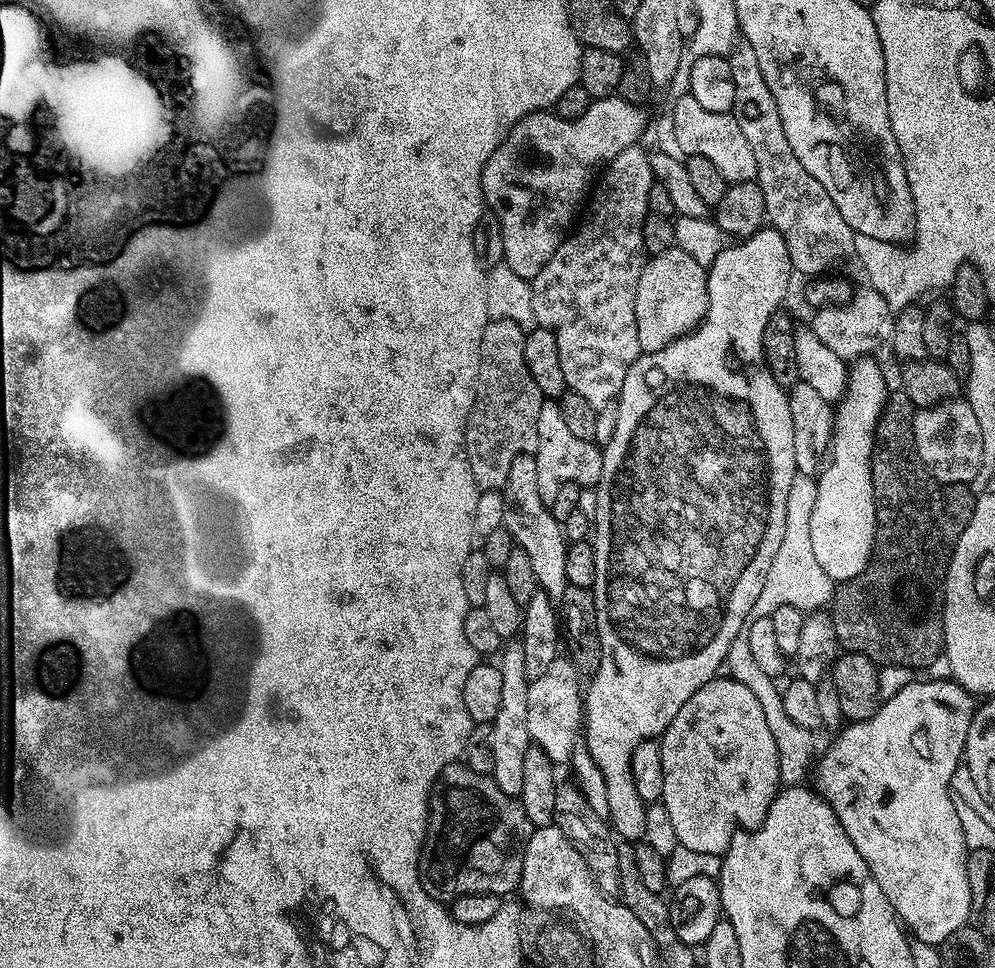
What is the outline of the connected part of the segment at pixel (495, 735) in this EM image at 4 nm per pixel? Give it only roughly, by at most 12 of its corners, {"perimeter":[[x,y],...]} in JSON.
{"perimeter":[[518,642],[498,656],[502,702],[491,723],[490,775],[519,797],[530,747],[530,681]]}

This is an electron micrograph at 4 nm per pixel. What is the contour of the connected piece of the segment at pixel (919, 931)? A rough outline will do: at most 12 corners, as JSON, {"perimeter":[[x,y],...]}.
{"perimeter":[[916,678],[814,768],[915,939],[965,927],[977,697]]}

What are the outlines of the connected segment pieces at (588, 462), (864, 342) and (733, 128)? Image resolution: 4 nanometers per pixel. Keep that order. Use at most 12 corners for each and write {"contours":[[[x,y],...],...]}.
{"contours":[[[555,399],[538,410],[538,490],[595,486],[601,445],[569,430]],[[864,286],[810,327],[846,362],[892,339],[894,310]],[[691,94],[672,108],[685,157],[718,166],[729,184],[755,180],[754,150],[732,113]]]}

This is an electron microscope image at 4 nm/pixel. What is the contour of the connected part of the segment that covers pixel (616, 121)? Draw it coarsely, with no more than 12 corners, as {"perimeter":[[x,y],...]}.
{"perimeter":[[641,105],[533,110],[480,181],[503,263],[530,282],[597,173],[641,143]]}

